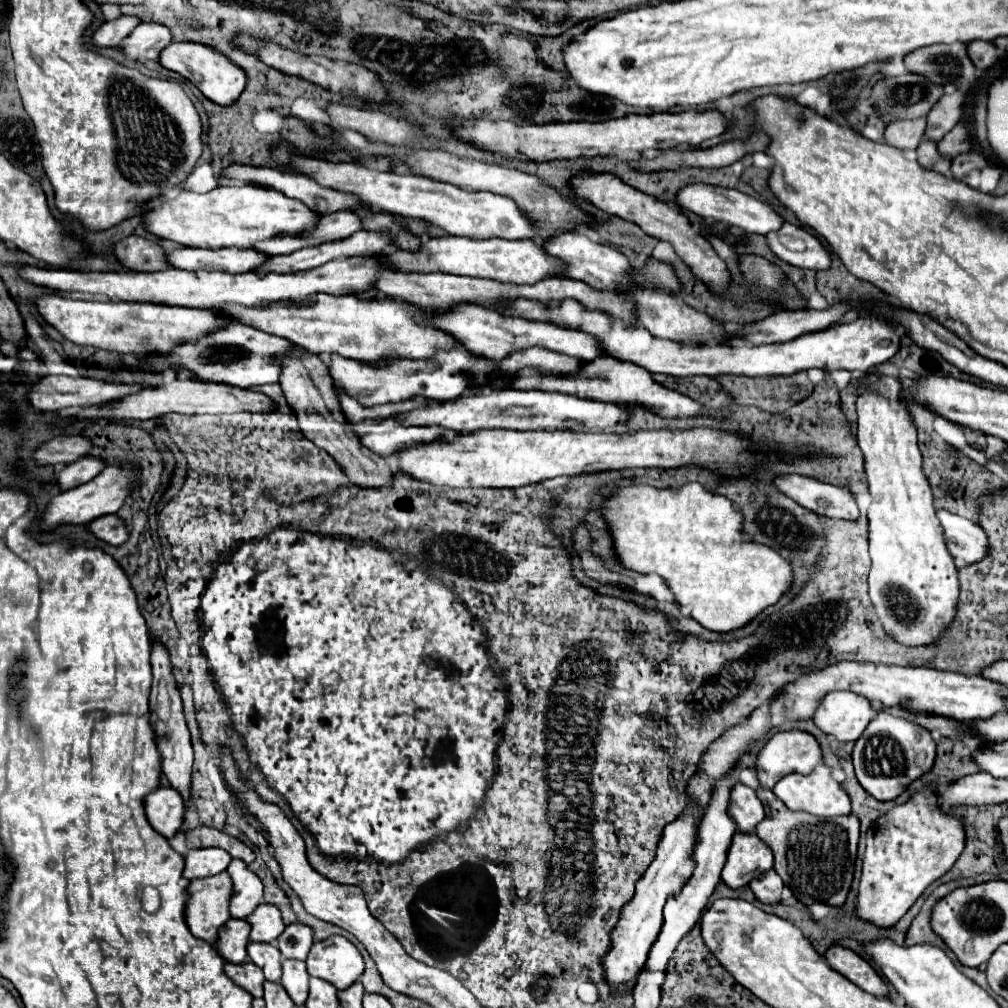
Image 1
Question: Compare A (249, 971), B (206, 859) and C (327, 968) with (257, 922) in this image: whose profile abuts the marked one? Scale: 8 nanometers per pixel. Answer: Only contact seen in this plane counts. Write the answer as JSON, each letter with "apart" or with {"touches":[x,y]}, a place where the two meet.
{"A":"apart","B":"apart","C":"apart"}

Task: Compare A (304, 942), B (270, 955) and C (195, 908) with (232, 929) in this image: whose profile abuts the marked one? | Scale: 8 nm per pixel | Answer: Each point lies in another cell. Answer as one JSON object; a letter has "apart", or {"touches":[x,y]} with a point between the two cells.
{"A":"apart","B":{"touches":[246,950]},"C":{"touches":[219,930]}}

